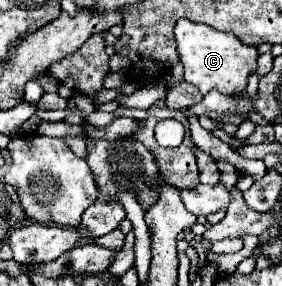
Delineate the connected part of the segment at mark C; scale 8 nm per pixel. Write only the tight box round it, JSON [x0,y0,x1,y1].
[175,19,257,95]

